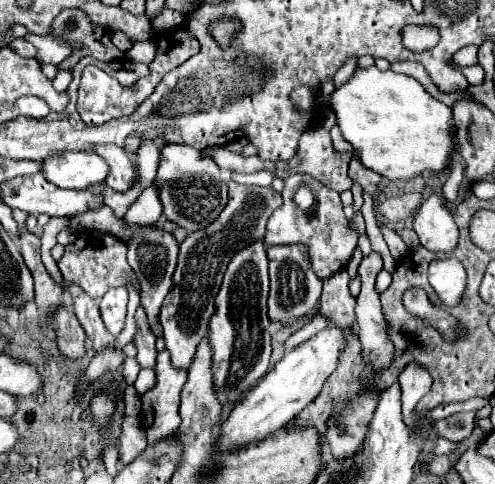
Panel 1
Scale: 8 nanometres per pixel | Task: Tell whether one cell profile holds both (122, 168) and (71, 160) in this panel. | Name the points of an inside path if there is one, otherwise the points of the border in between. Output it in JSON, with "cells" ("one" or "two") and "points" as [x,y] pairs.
{"cells":"two","points":[[91,151],[94,152],[97,156],[103,157],[103,160],[106,160],[106,163],[108,164],[108,176],[105,180],[105,185]]}

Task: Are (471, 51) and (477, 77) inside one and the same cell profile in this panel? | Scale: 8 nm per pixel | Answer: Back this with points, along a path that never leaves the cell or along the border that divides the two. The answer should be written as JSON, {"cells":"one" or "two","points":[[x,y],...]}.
{"cells":"two","points":[[452,61],[455,62],[455,64],[458,64],[462,67],[473,66],[473,64],[478,63]]}

